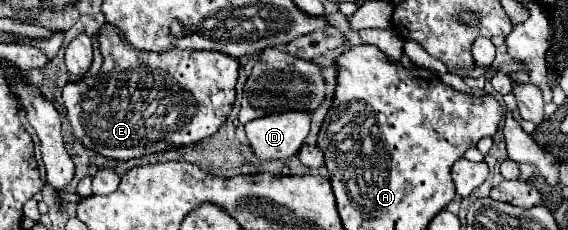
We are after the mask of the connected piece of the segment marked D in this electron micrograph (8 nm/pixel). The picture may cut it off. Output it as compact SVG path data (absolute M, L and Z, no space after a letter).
M285 111L253 119L245 125L245 133L259 159L287 159L301 149L309 133L309 111Z

